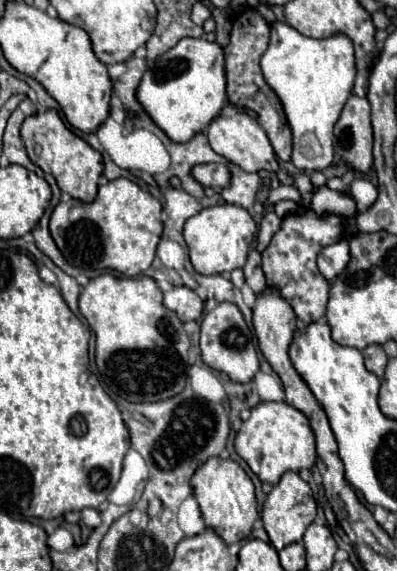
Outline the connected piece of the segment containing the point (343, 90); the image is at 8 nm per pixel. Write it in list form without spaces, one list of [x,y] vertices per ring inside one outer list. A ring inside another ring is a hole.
[[[272,23],[270,45],[262,55],[260,67],[266,83],[282,101],[292,129],[292,163],[306,173],[326,169],[334,159],[332,129],[354,85],[354,49],[346,35],[312,39],[298,33],[288,23]]]

